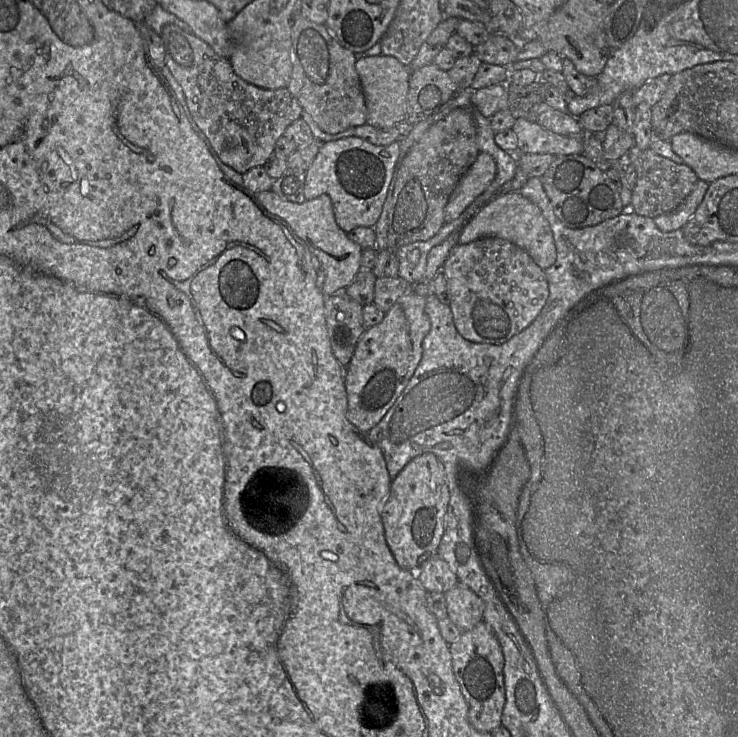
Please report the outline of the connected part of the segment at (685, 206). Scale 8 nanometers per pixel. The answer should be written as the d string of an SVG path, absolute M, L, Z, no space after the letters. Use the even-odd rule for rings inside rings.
M698 179L691 193L676 209L656 216L654 222L658 229L662 232L671 232L684 227L703 200L709 184Z

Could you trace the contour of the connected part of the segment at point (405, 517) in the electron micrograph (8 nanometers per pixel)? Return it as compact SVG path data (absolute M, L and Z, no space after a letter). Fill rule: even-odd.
M431 453L413 458L391 481L382 521L387 544L401 568L417 572L427 561L438 556L449 500L444 466Z

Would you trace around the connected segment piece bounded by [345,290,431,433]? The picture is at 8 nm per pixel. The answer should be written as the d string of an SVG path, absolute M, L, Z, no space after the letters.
M408 291L385 312L383 320L366 329L360 338L354 355L346 367L345 387L348 403L348 418L362 432L369 432L385 416L401 395L413 376L422 357L422 342L430 330L430 320L425 312L426 297Z

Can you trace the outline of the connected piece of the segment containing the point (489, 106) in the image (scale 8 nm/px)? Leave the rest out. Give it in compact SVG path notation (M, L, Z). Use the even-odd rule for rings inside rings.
M506 84L493 85L474 91L471 102L483 116L489 119L501 110L512 111L515 118L528 118L528 111L512 109L509 103Z

